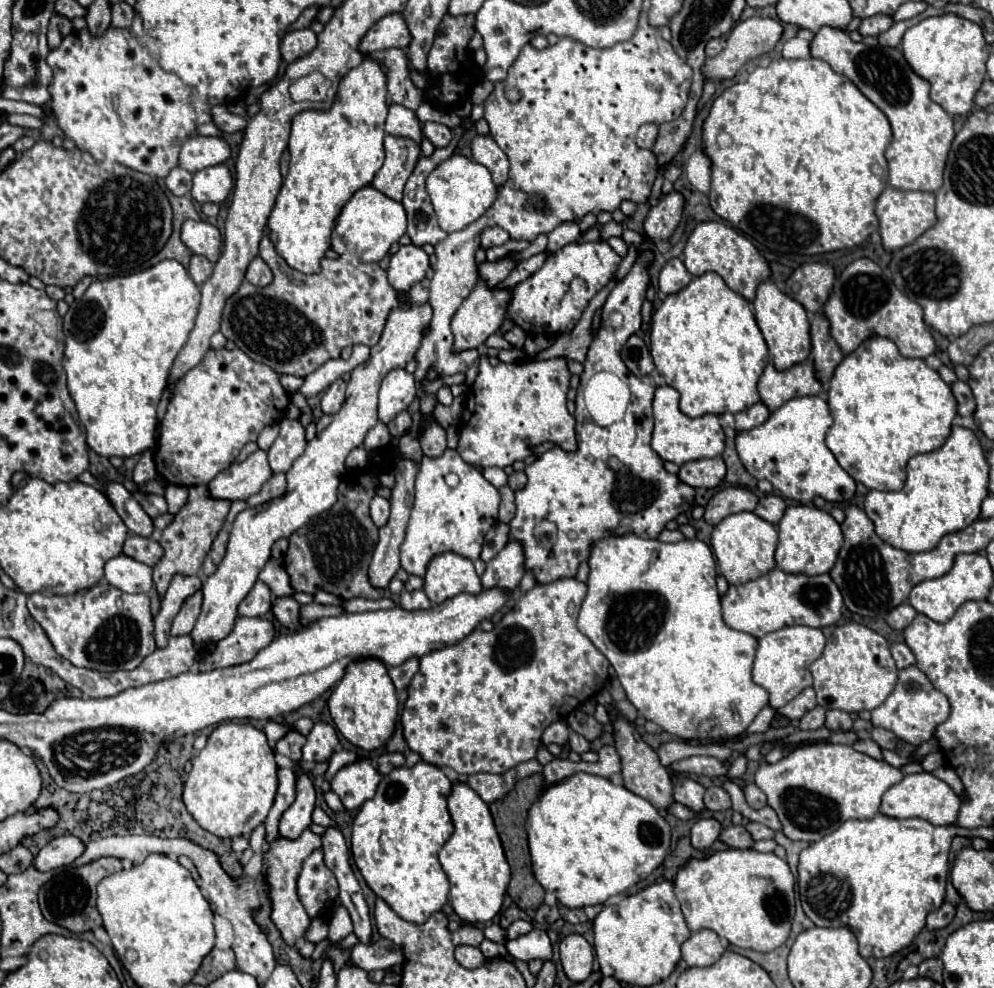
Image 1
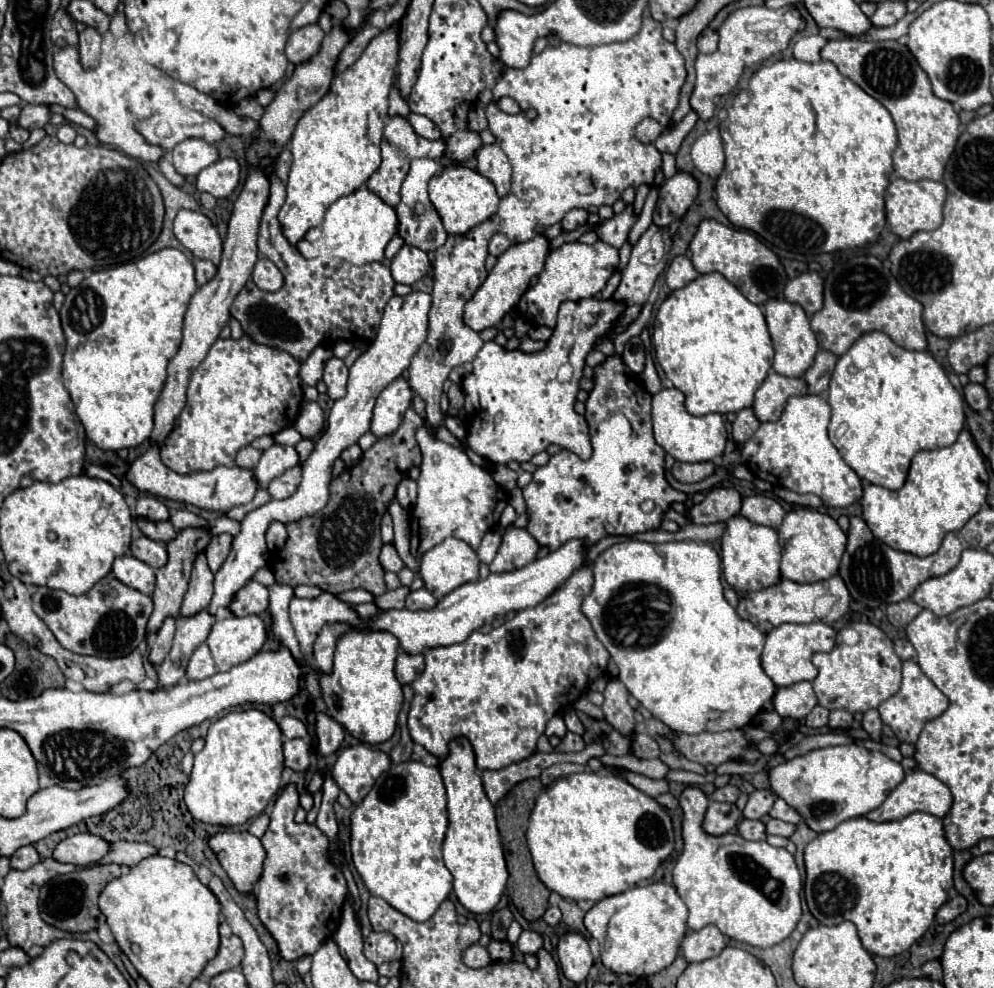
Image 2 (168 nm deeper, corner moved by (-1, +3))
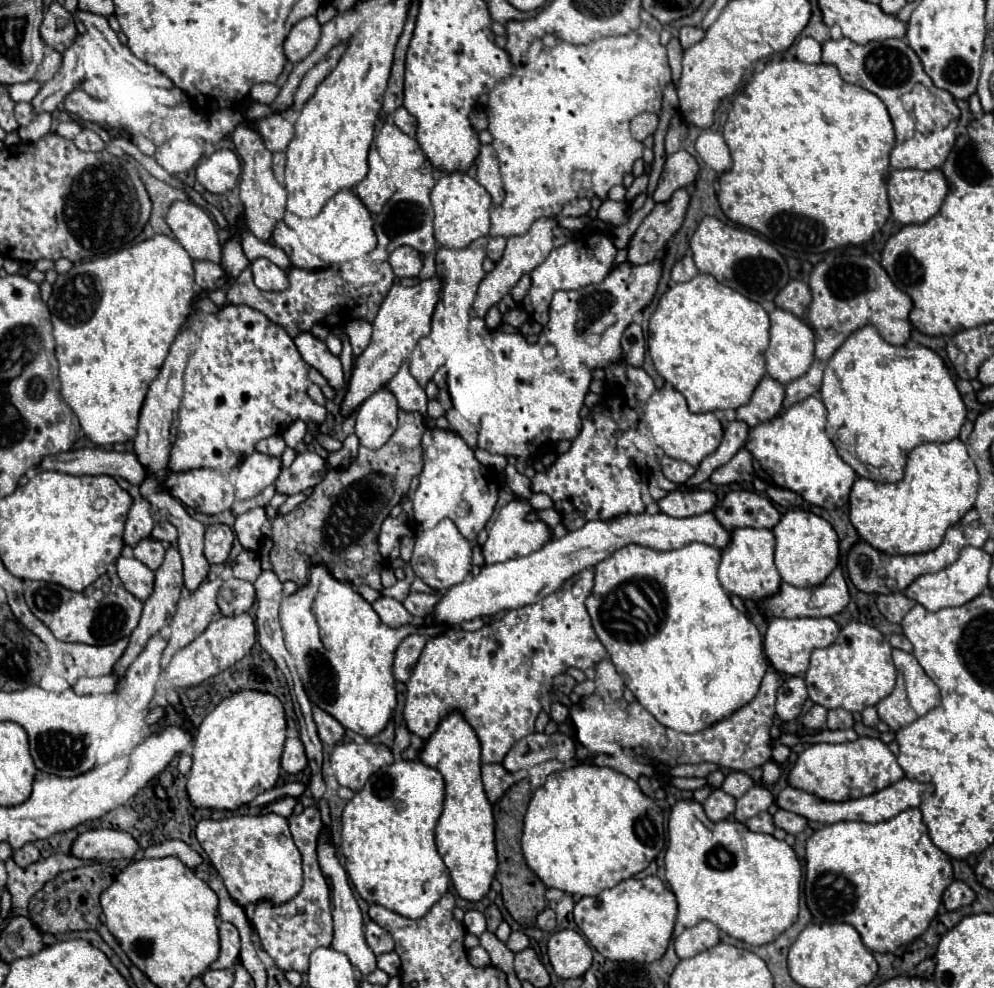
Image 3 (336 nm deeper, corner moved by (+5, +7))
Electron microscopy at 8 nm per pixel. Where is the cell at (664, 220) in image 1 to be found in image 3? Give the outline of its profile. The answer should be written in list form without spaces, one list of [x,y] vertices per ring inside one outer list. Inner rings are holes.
[[[681,148],[679,152],[667,156],[659,186],[653,194],[655,202],[667,202],[675,190],[683,186],[691,186],[697,178],[697,172],[699,172],[697,160],[687,150]]]

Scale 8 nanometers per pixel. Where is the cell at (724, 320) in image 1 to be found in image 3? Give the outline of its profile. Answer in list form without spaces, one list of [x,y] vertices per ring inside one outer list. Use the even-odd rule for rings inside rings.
[[[697,274],[689,282],[671,286],[659,300],[659,306],[649,320],[648,351],[655,370],[687,398],[691,412],[713,412],[727,408],[737,410],[749,402],[755,386],[765,376],[769,326],[769,316],[761,304],[719,284],[709,274]]]

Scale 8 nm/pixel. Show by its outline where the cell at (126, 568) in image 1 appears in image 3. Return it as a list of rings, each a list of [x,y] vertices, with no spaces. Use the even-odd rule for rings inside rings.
[[[125,556],[117,558],[117,574],[125,584],[125,588],[141,602],[151,596],[155,574],[137,558],[125,558]]]

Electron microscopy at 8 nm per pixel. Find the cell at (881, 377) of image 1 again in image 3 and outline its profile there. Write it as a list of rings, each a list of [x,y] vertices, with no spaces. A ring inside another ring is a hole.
[[[873,326],[853,332],[827,362],[821,384],[821,400],[827,408],[825,430],[829,440],[835,444],[837,454],[861,478],[869,478],[873,482],[899,482],[903,478],[907,454],[915,446],[955,440],[967,416],[963,398],[937,352],[921,344],[893,346],[885,342]]]

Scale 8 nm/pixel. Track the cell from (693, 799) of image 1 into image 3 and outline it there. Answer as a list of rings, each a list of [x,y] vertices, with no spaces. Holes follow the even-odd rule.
[[[681,800],[673,806],[667,830],[669,846],[664,857],[665,881],[677,898],[677,920],[683,926],[689,928],[701,920],[709,920],[737,940],[743,940],[751,946],[763,946],[773,942],[797,920],[801,892],[799,886],[803,874],[795,850],[785,840],[777,840],[771,834],[753,832],[741,822],[719,820],[715,824],[705,816],[703,806],[693,800]]]

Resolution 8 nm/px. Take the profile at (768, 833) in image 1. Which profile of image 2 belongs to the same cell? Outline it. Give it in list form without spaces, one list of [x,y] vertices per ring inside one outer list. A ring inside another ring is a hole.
[[[769,820],[765,824],[765,830],[767,830],[767,834],[777,834],[777,836],[789,838],[793,834],[795,826],[793,824],[787,824],[787,822],[781,822],[781,820]]]

